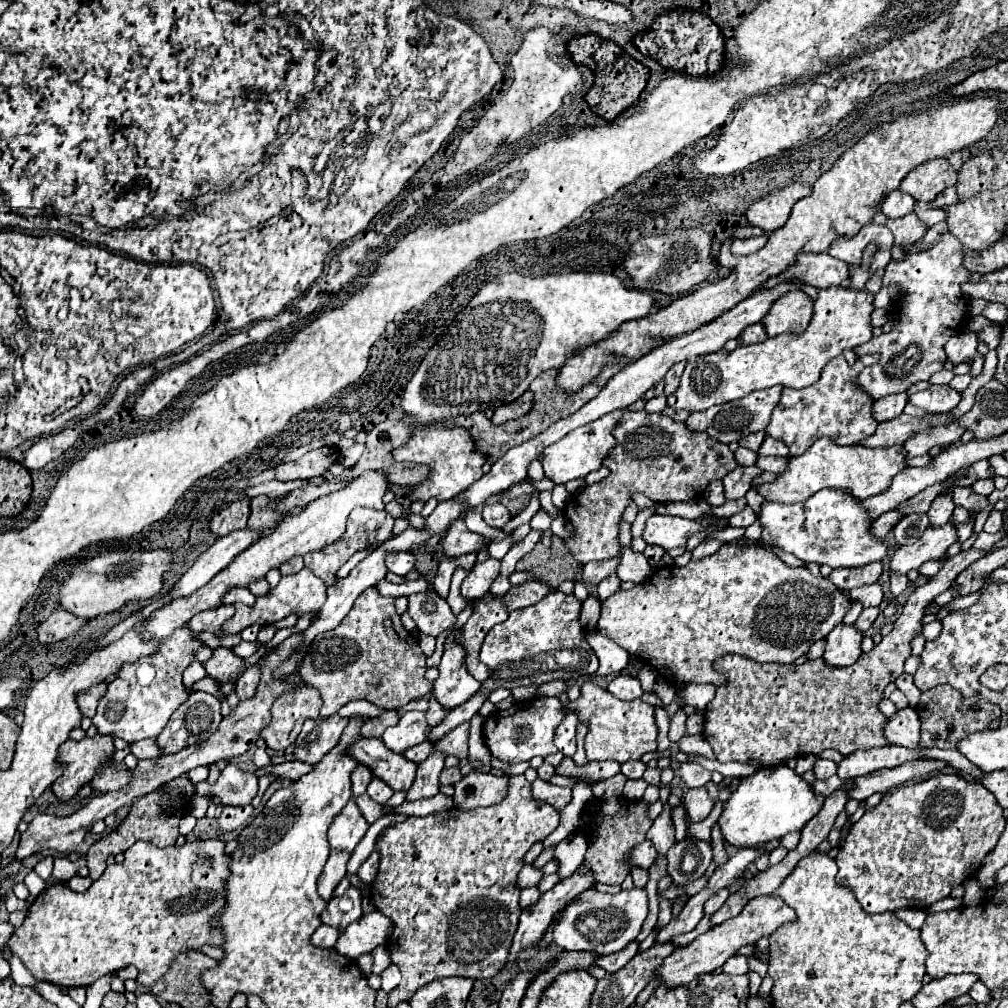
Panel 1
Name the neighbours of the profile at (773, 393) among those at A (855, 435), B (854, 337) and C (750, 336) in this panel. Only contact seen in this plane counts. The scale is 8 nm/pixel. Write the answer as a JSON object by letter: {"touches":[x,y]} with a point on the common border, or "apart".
{"A":{"touches":[773,409]},"B":{"touches":[738,398]},"C":"apart"}

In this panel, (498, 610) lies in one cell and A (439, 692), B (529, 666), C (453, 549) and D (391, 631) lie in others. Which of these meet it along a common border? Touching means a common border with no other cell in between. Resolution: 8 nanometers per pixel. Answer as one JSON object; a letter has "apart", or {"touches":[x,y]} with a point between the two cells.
{"A":{"touches":[464,659]},"B":{"touches":[483,641]},"C":"apart","D":"apart"}

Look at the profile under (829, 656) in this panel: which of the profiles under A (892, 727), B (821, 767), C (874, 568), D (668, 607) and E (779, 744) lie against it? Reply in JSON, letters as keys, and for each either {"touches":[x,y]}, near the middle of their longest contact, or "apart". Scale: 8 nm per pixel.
{"A":"apart","B":"apart","C":"apart","D":{"touches":[832,630]},"E":{"touches":[840,666]}}

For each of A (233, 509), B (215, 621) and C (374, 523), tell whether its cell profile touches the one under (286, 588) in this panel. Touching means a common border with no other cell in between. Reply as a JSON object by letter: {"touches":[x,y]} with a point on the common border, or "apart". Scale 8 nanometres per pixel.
{"A":"apart","B":{"touches":[227,620]},"C":{"touches":[316,575]}}

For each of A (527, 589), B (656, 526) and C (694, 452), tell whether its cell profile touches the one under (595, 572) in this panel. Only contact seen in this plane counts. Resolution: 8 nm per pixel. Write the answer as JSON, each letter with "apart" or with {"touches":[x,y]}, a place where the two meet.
{"A":"apart","B":"apart","C":{"touches":[601,560]}}

